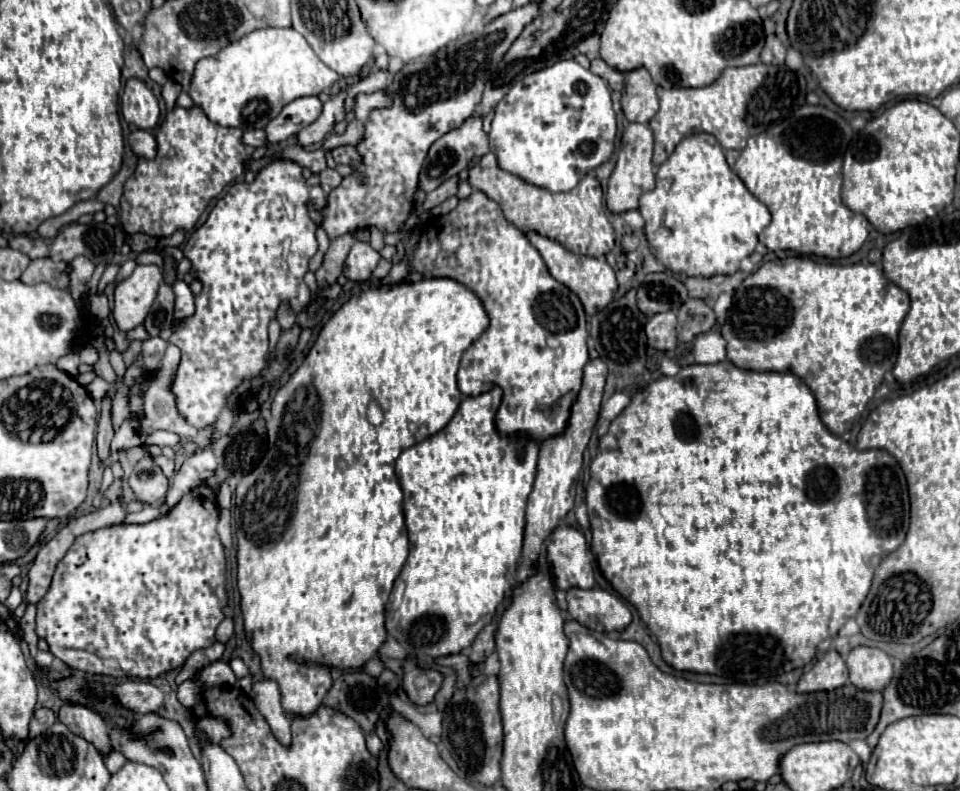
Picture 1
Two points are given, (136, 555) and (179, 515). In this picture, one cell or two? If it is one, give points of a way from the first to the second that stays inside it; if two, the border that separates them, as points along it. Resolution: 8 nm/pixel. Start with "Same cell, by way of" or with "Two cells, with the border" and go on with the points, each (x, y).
Same cell, by way of (172, 549)

